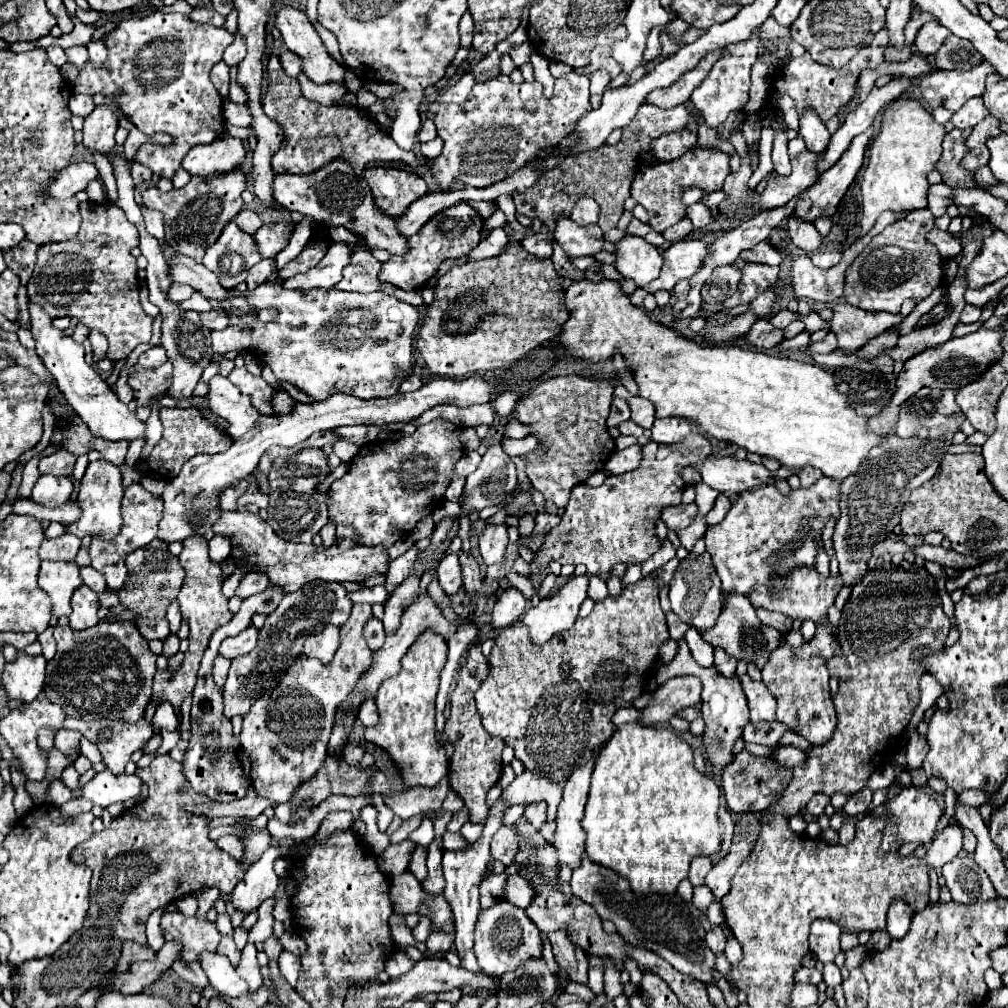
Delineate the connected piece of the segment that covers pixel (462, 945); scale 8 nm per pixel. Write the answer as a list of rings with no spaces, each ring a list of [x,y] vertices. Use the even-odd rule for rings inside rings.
[[[499,798],[489,810],[489,818],[487,818],[487,824],[485,824],[479,840],[475,844],[471,844],[467,850],[457,850],[457,852],[447,850],[443,854],[443,872],[445,872],[445,880],[447,880],[445,894],[447,894],[447,902],[451,902],[451,910],[455,914],[455,948],[461,958],[461,966],[471,972],[479,970],[477,958],[473,952],[473,928],[475,928],[477,914],[479,914],[479,884],[481,884],[483,876],[487,874],[487,864],[491,860],[489,842],[491,842],[493,834],[499,830],[499,826],[503,826],[503,814],[507,808],[509,806]]]

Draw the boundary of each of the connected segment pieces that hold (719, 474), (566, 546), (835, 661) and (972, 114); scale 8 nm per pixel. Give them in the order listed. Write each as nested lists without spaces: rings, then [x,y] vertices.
[[[721,456],[701,462],[701,476],[705,484],[721,494],[743,494],[767,484],[777,474],[767,470],[763,464]]]
[[[689,434],[683,442],[679,444],[657,444],[657,442],[647,442],[643,446],[643,460],[641,466],[633,472],[627,474],[619,474],[619,476],[607,476],[605,484],[599,488],[591,488],[587,484],[579,484],[571,490],[567,508],[565,508],[564,518],[561,516],[559,526],[555,526],[553,530],[549,530],[549,540],[543,540],[541,550],[535,552],[533,564],[535,570],[533,574],[539,572],[539,566],[549,566],[551,562],[559,562],[559,564],[583,564],[587,566],[589,576],[599,576],[601,580],[609,580],[611,570],[615,564],[625,564],[625,566],[633,566],[633,564],[641,564],[647,558],[651,558],[657,550],[659,550],[659,540],[655,534],[655,524],[659,520],[659,514],[665,506],[677,506],[681,504],[681,492],[685,488],[683,482],[683,468],[687,468],[689,464],[701,462],[705,456],[711,454],[711,442],[705,436],[699,434]]]
[[[833,656],[833,658],[827,662],[827,668],[829,668],[831,674],[837,674],[839,680],[847,678],[847,674],[849,674],[849,666],[845,664],[845,658],[843,658],[843,656]]]
[[[971,98],[971,102],[965,102],[953,116],[951,124],[959,130],[971,128],[975,124],[979,124],[983,118],[989,116],[989,110],[983,104],[983,98]]]

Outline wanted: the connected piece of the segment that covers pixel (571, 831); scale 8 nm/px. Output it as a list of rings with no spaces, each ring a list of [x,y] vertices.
[[[595,750],[593,760],[585,762],[585,766],[577,768],[571,778],[567,778],[563,800],[559,804],[557,812],[557,838],[555,848],[559,856],[559,864],[567,864],[571,868],[577,868],[581,864],[581,856],[585,854],[585,832],[581,826],[583,810],[589,794],[589,778],[595,766],[599,750]]]

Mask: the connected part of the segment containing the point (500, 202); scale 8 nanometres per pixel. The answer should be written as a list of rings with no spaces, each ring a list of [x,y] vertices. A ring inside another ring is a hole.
[[[501,195],[495,200],[495,204],[498,209],[502,210],[506,215],[507,221],[510,223],[511,228],[514,231],[527,233],[529,228],[520,225],[515,218],[516,208],[513,199],[509,195]]]

